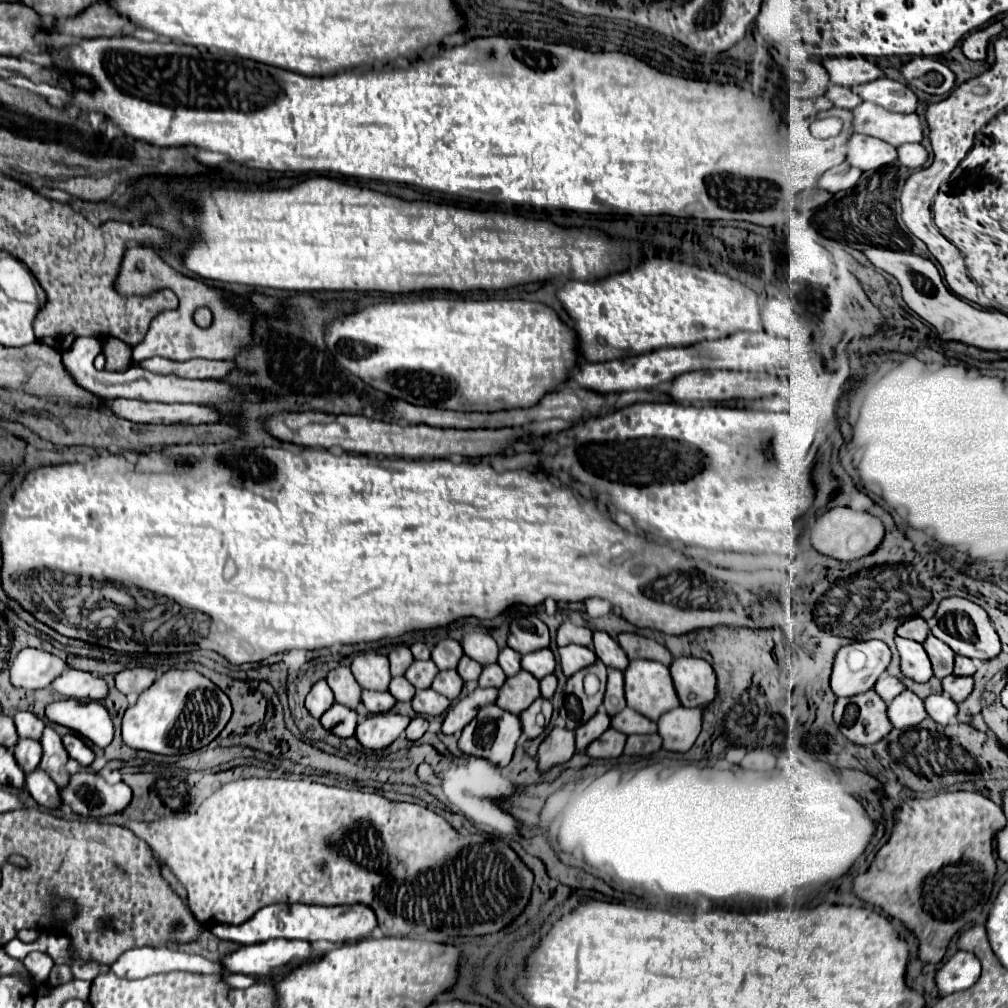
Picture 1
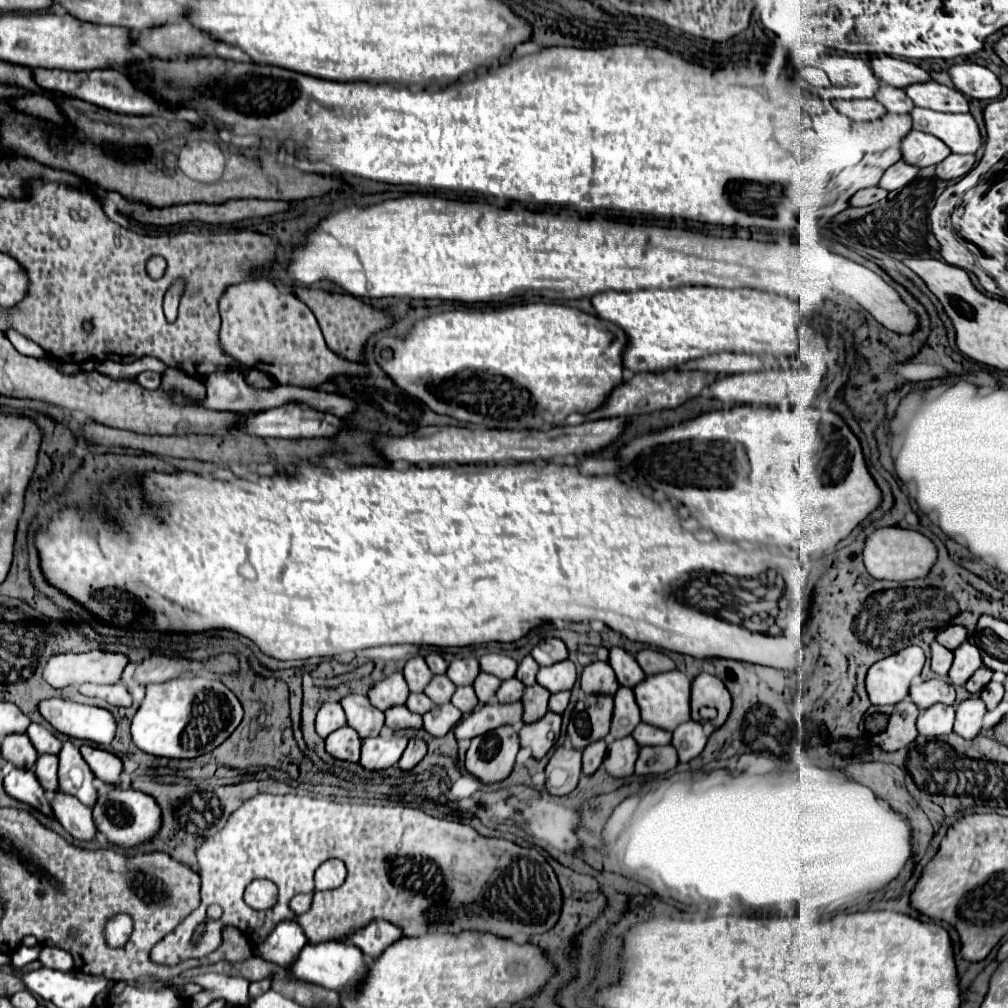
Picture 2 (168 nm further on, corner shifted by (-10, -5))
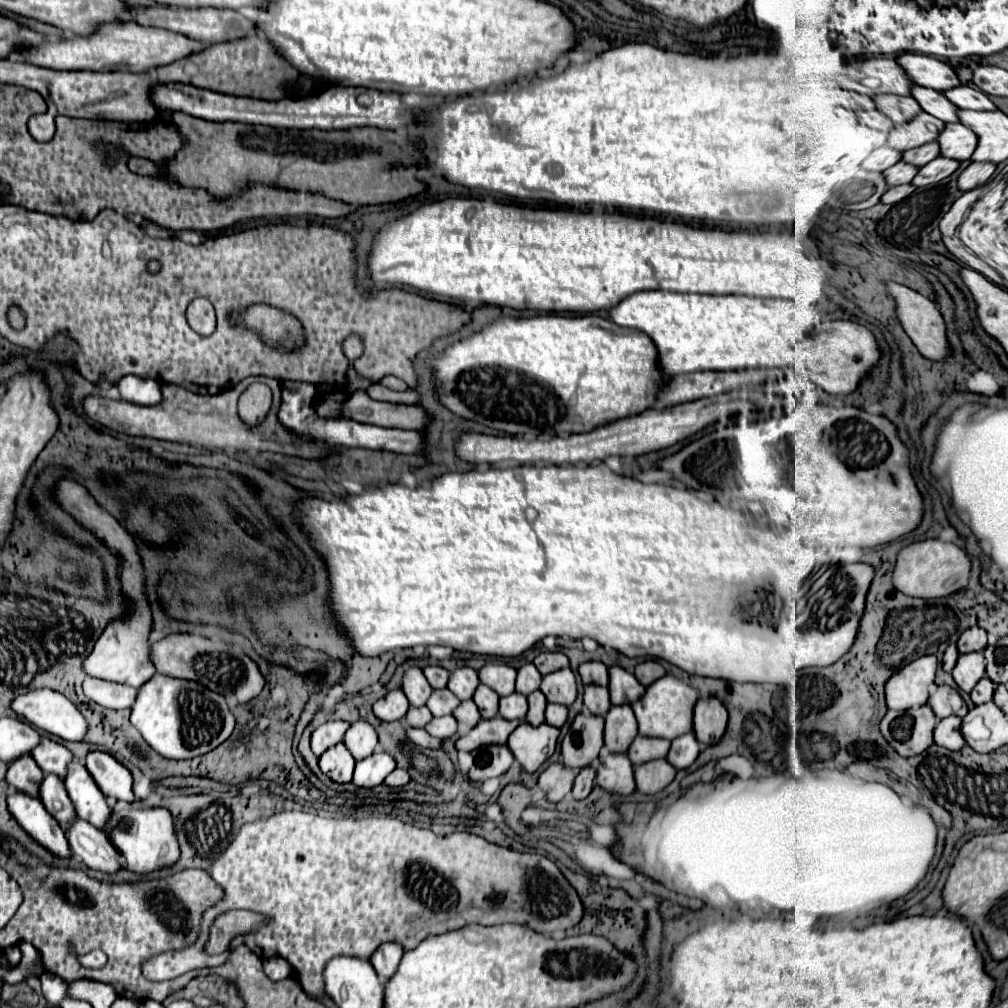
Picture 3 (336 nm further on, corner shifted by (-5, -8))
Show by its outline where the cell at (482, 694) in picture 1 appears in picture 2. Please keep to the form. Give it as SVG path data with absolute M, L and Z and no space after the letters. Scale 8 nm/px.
M494 701L494 703L482 705L478 711L470 713L454 727L454 735L456 735L456 739L474 739L474 737L494 731L502 725L520 727L522 725L522 711L524 711L522 703L502 705L502 703Z

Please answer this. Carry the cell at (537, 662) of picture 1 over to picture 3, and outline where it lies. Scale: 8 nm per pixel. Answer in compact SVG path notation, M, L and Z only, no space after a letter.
M561 668L557 672L545 674L539 690L545 694L547 702L555 702L555 704L563 704L563 706L571 706L577 698L575 676L573 676L571 668Z

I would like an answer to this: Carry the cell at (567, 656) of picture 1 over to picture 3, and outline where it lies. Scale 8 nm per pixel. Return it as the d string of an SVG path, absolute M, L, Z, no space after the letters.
M585 684L585 692L583 692L583 704L587 706L587 710L591 714L599 714L605 716L611 708L611 698L609 698L609 690L605 686L597 686L597 684Z

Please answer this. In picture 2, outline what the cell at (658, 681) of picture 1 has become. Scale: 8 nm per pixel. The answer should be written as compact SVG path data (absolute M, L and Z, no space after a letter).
M680 671L658 673L638 683L634 687L634 695L642 711L642 721L664 731L674 731L678 725L690 721L690 683L692 679Z

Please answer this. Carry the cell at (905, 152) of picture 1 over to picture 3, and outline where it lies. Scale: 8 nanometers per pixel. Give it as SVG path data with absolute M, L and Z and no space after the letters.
M969 162L969 166L959 174L957 178L957 186L965 192L965 190L973 190L981 184L985 184L993 172L995 172L995 164L993 162Z

